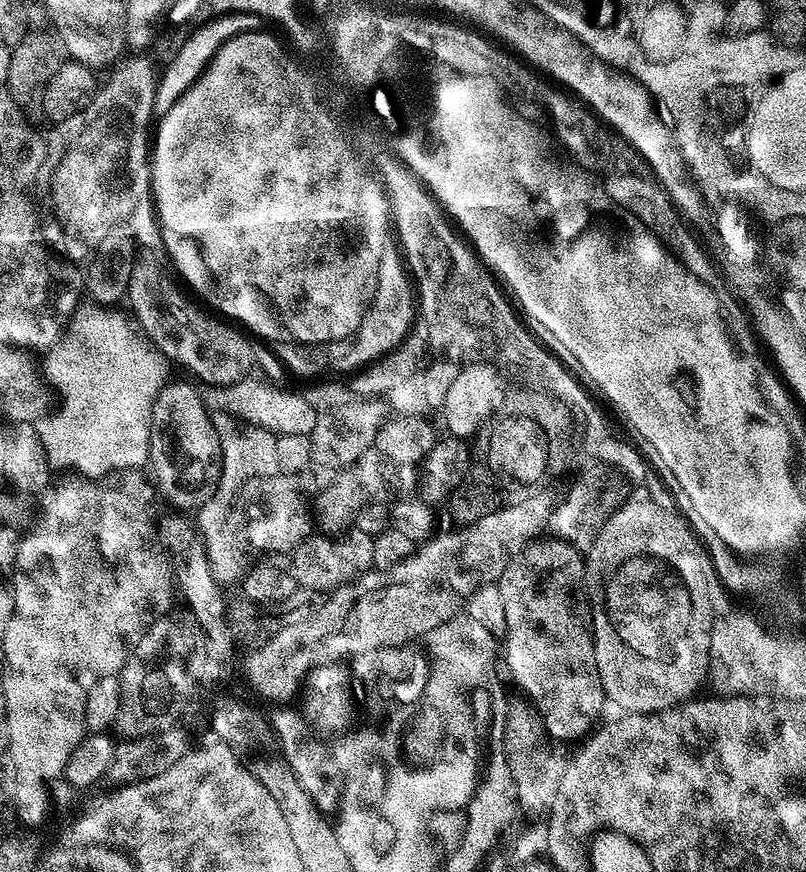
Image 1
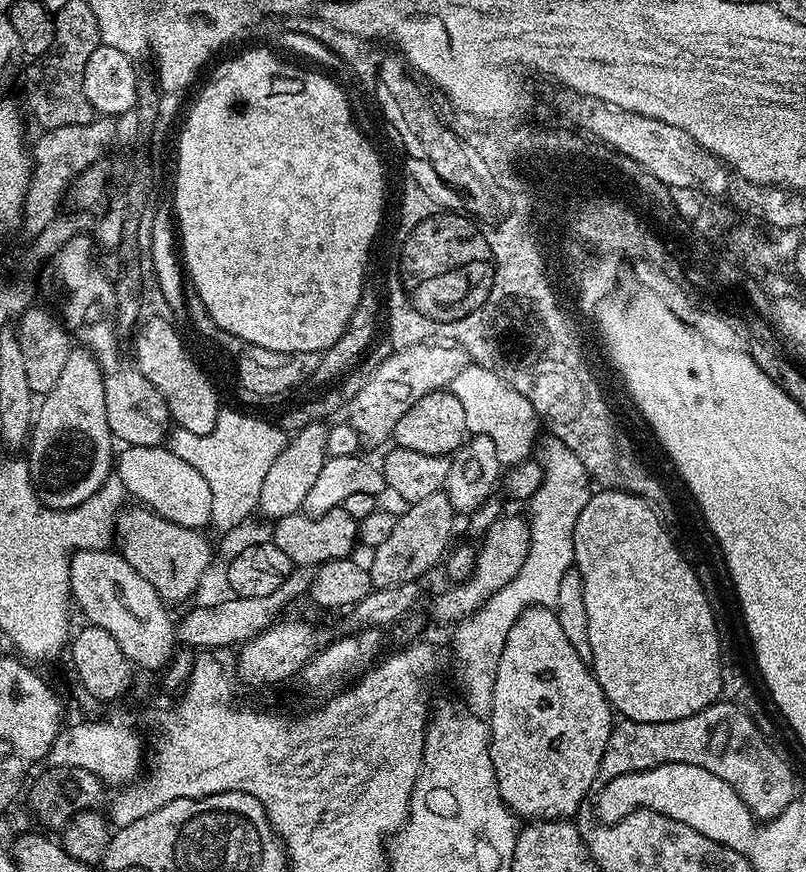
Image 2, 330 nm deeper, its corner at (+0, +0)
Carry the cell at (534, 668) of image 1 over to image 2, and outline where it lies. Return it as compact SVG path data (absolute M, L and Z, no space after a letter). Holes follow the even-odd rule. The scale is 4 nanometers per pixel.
M527 608L522 615L510 626L510 634L506 634L506 644L502 646L502 656L496 663L496 677L492 683L492 706L490 709L490 727L492 729L492 761L496 771L496 781L500 797L512 809L517 817L534 820L562 820L572 818L580 808L584 795L593 791L592 783L600 776L600 763L604 752L608 749L608 739L614 727L614 709L604 697L602 686L596 680L591 667L582 658L578 658L578 650L570 646L570 638L566 638L561 624L558 622L552 608Z

